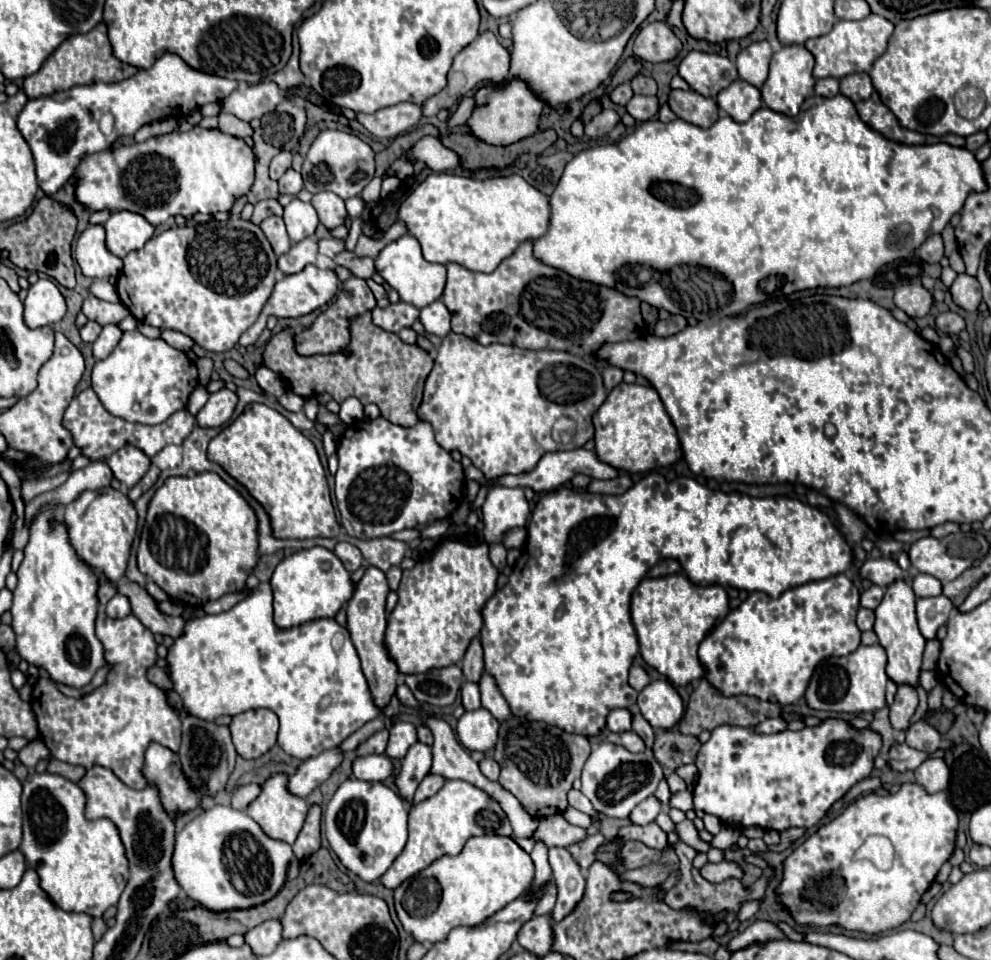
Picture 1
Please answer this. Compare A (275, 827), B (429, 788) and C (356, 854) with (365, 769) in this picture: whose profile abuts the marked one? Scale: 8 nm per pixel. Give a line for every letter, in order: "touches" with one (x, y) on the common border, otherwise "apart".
A: apart
B: apart
C: touches (368, 780)

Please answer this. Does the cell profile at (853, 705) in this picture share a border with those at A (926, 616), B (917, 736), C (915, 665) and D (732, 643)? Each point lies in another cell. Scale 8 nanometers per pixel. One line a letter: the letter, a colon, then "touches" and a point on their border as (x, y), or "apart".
A: apart
B: apart
C: touches (886, 659)
D: touches (820, 663)

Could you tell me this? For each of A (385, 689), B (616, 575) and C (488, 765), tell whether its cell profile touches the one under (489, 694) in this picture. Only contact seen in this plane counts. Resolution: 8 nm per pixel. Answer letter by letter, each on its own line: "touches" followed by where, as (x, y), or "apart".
A: apart
B: touches (500, 692)
C: apart

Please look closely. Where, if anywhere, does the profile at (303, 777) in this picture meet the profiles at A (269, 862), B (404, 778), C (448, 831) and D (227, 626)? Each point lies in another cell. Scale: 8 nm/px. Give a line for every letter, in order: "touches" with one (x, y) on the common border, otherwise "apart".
A: apart
B: apart
C: apart
D: touches (319, 753)

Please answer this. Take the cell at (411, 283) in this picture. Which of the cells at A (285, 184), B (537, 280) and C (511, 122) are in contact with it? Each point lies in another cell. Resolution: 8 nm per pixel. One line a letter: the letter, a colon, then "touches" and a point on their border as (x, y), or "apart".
A: apart
B: touches (444, 282)
C: apart

